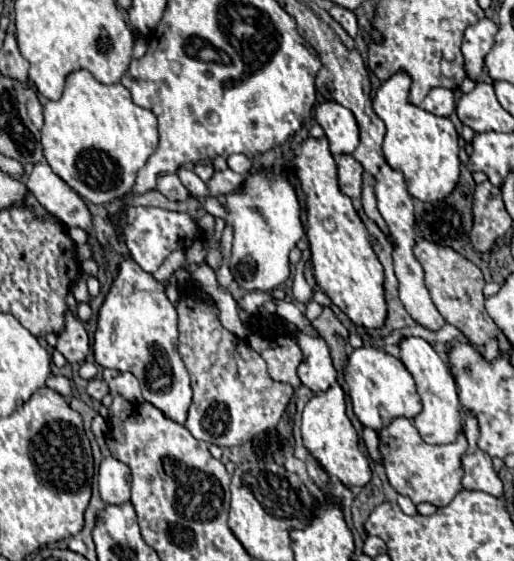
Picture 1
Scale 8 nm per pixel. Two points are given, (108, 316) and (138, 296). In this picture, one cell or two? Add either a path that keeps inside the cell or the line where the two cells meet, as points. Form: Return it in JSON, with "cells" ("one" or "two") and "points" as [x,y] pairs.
{"cells":"one","points":[[129,310]]}

